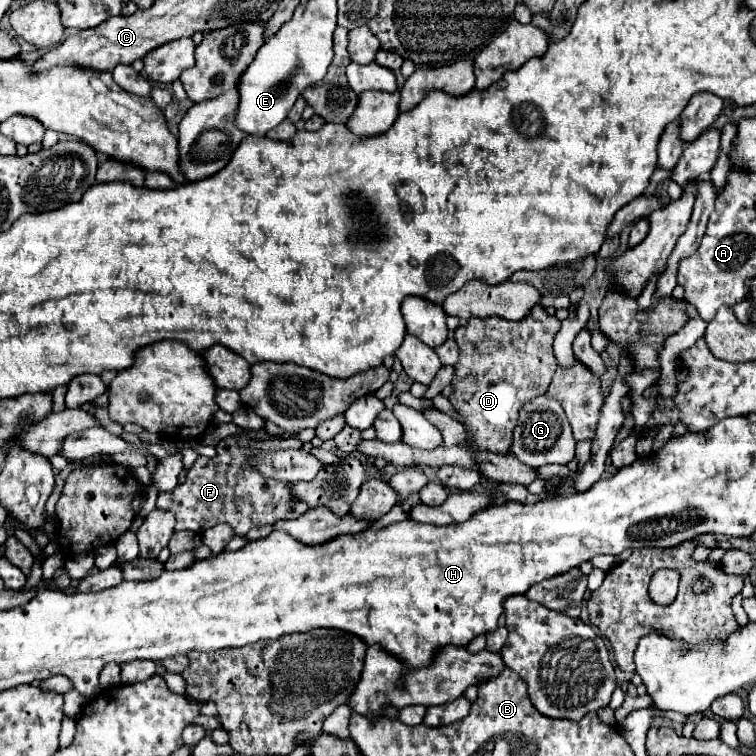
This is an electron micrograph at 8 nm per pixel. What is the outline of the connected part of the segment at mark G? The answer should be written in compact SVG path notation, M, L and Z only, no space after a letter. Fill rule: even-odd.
M538 396L526 402L518 412L518 426L514 428L512 438L512 454L530 468L540 468L544 464L568 464L574 458L576 440L572 436L568 418L558 400Z

